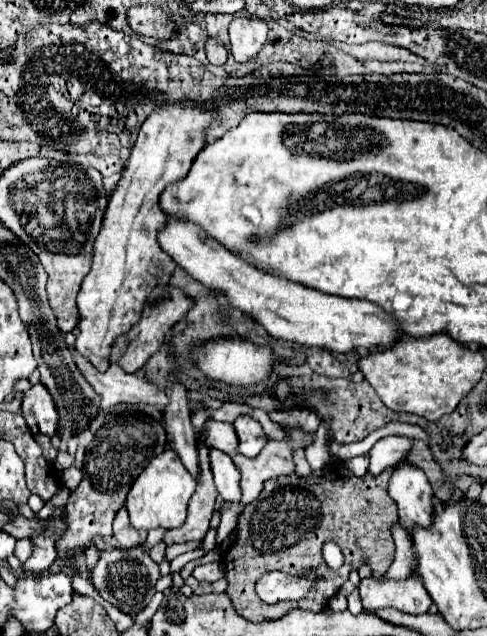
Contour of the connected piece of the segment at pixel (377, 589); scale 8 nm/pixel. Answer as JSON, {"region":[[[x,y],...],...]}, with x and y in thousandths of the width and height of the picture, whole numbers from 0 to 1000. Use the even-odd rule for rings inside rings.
{"region":[[[840,906],[832,912],[786,912],[754,909],[737,918],[745,956],[774,962],[782,956],[815,956],[836,965],[873,965],[881,959],[885,937],[864,921],[864,912]]]}

